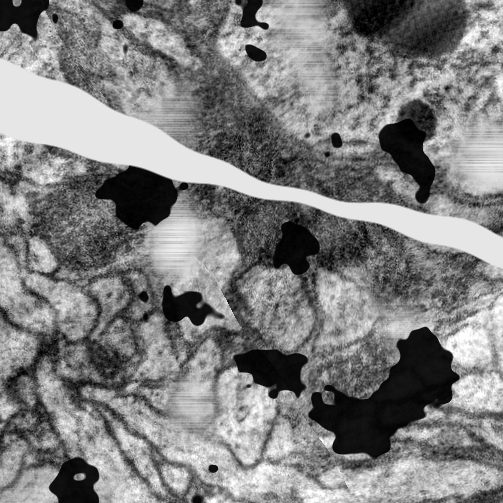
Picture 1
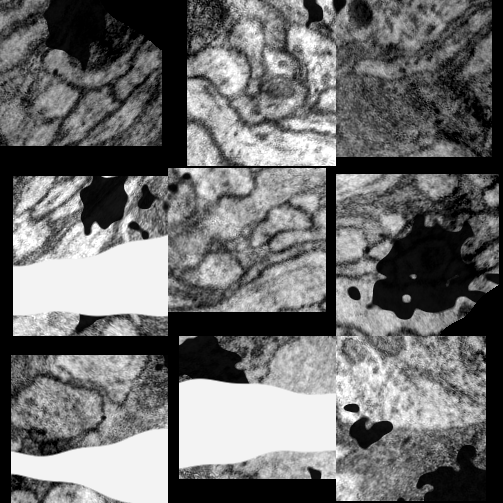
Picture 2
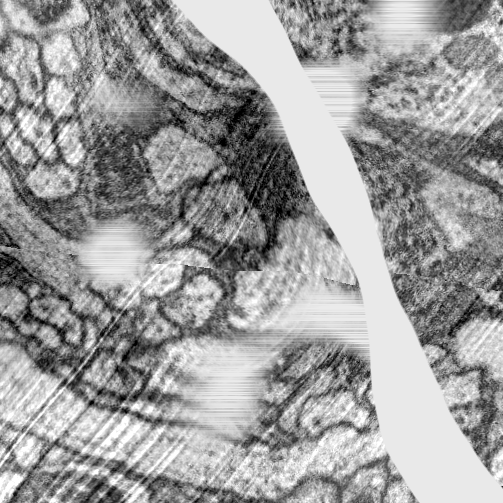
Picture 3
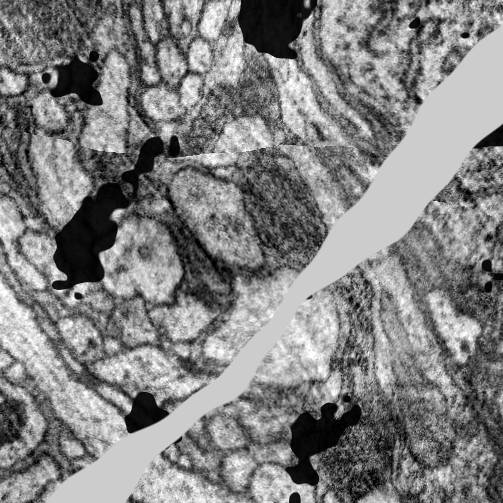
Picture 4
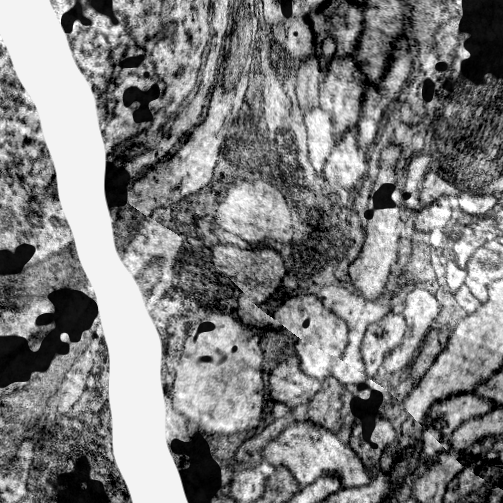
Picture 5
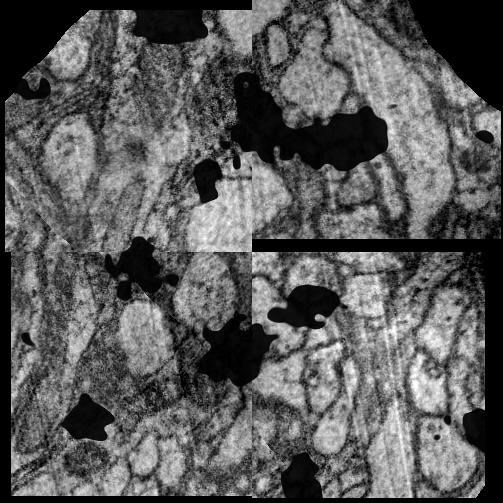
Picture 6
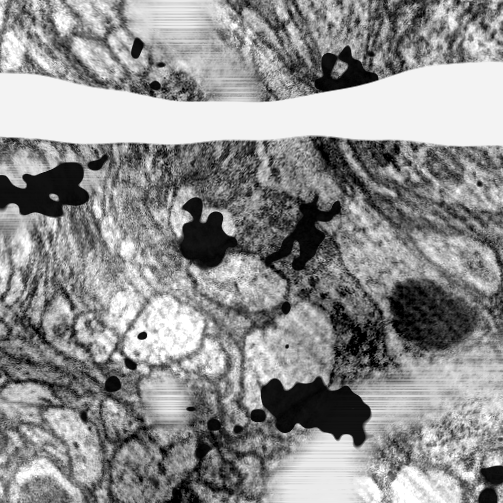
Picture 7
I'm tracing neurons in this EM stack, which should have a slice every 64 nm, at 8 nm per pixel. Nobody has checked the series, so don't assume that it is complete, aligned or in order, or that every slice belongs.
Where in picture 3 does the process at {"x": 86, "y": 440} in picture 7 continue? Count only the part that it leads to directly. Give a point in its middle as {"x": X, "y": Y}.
{"x": 25, "y": 450}

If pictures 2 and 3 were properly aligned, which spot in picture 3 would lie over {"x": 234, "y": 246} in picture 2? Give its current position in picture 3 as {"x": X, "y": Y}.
{"x": 97, "y": 347}

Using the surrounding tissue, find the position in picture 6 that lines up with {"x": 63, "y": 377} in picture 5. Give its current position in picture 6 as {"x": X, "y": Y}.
{"x": 159, "y": 144}

